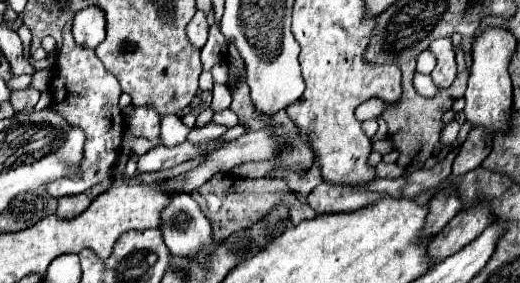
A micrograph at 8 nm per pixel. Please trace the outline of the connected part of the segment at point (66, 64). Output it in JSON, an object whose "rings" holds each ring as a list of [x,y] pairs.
{"rings":[[[68,22],[62,28],[62,38],[64,42],[62,42],[62,48],[58,50],[56,64],[52,68],[52,82],[50,82],[52,104],[50,108],[58,112],[70,126],[82,128],[86,134],[86,144],[84,144],[84,158],[82,158],[82,164],[78,166],[78,172],[72,176],[58,178],[46,186],[46,192],[54,198],[80,194],[86,188],[92,188],[96,184],[106,184],[108,188],[112,184],[110,168],[118,158],[122,134],[126,128],[126,118],[122,110],[118,108],[118,98],[122,90],[120,90],[116,76],[112,72],[106,72],[104,64],[98,60],[92,48],[84,48],[74,42]]]}

